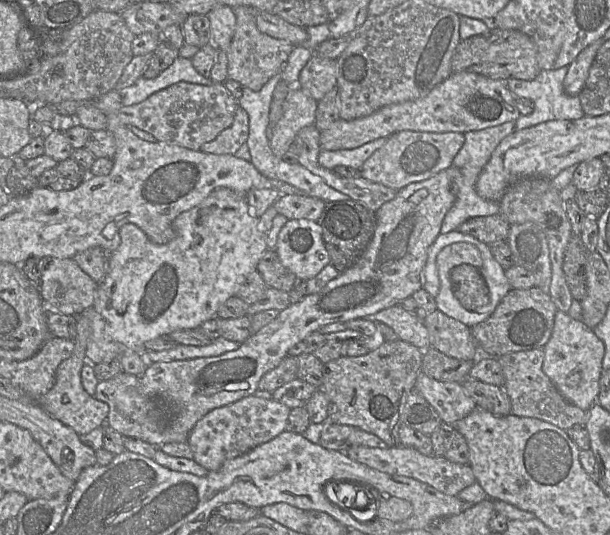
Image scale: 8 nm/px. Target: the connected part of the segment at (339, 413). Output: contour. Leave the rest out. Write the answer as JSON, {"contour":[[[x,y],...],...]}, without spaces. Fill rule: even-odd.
{"contour":[[[376,340],[373,348],[365,355],[342,356],[324,364],[323,385],[320,388],[332,405],[330,423],[360,428],[383,440],[388,447],[400,446],[399,429],[404,422],[404,408],[407,397],[415,389],[417,376],[422,367],[423,351],[402,341]]]}

